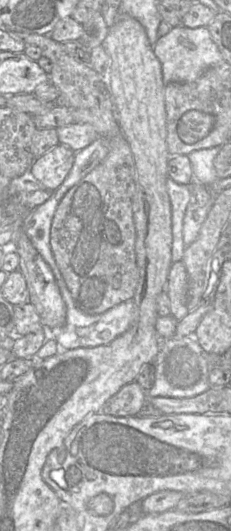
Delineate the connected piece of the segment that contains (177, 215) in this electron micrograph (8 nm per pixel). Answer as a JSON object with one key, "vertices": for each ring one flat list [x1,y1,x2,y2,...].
{"vertices":[[172,178,166,180,167,192,171,203,172,213,172,263,182,260,185,244,183,241,183,219,189,202,193,199,190,189,175,182]]}

